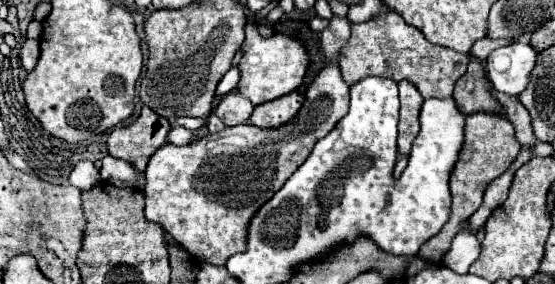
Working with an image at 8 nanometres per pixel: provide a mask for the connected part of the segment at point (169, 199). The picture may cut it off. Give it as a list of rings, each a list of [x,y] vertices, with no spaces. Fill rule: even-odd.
[[[332,16],[328,28],[320,32],[320,50],[324,56],[324,66],[308,84],[304,104],[290,122],[278,128],[258,128],[252,124],[242,124],[234,128],[224,128],[218,134],[208,134],[186,146],[174,146],[170,142],[160,146],[146,166],[146,218],[150,222],[160,224],[192,256],[202,256],[216,266],[222,266],[232,254],[246,250],[246,228],[250,218],[254,216],[254,210],[258,210],[268,198],[276,194],[276,190],[310,156],[314,144],[324,138],[326,132],[330,132],[348,110],[348,84],[344,82],[338,70],[338,54],[340,48],[348,42],[348,38],[350,20],[344,16]]]

